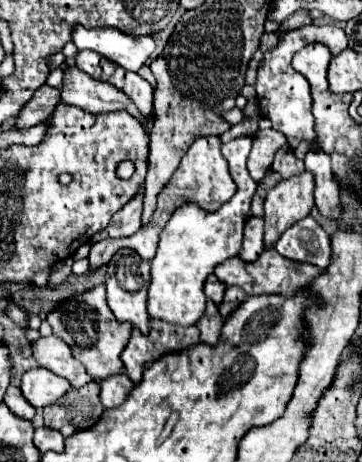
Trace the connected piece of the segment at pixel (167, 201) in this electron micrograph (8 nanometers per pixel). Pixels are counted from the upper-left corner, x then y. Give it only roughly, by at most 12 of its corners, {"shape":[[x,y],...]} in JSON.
{"shape":[[196,137],[158,195],[148,225],[98,241],[90,269],[130,247],[152,259],[170,213],[188,201],[220,209],[236,193],[220,139]]}

